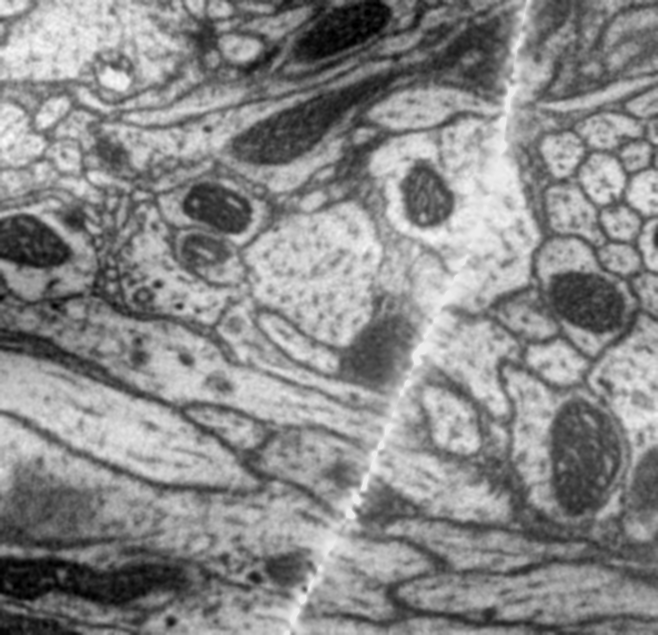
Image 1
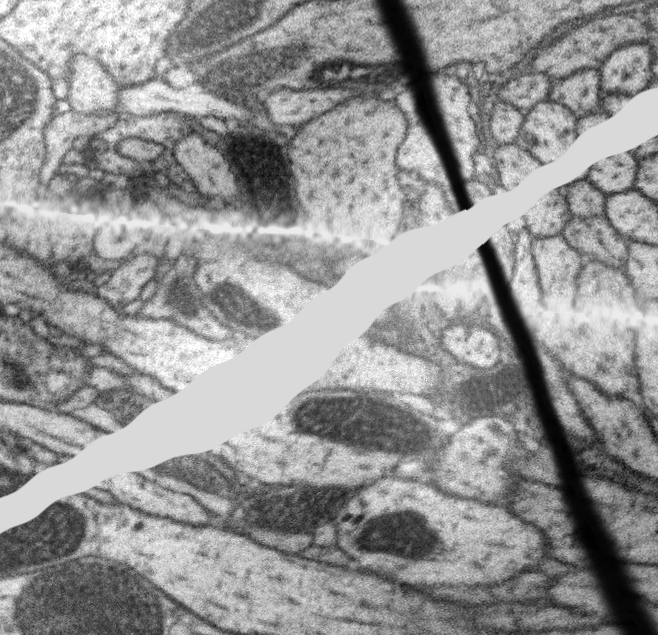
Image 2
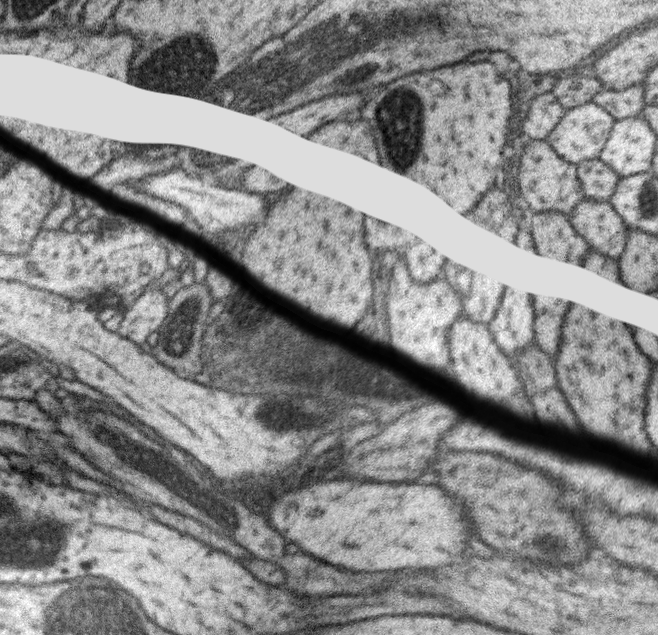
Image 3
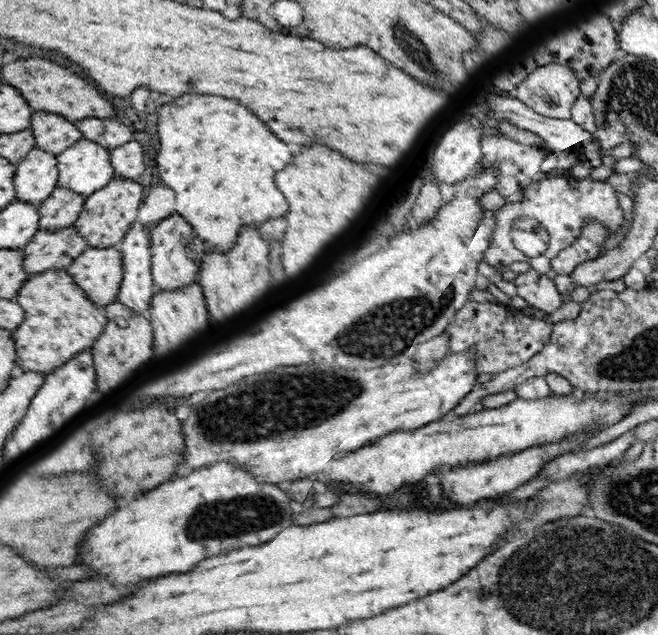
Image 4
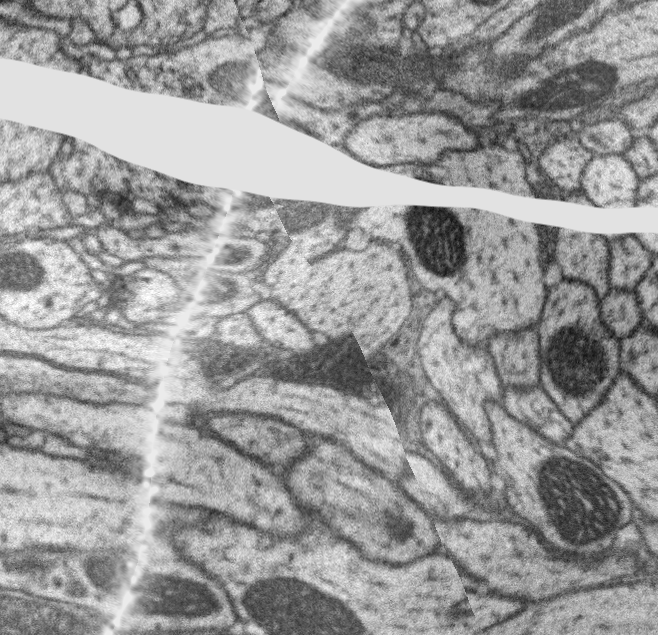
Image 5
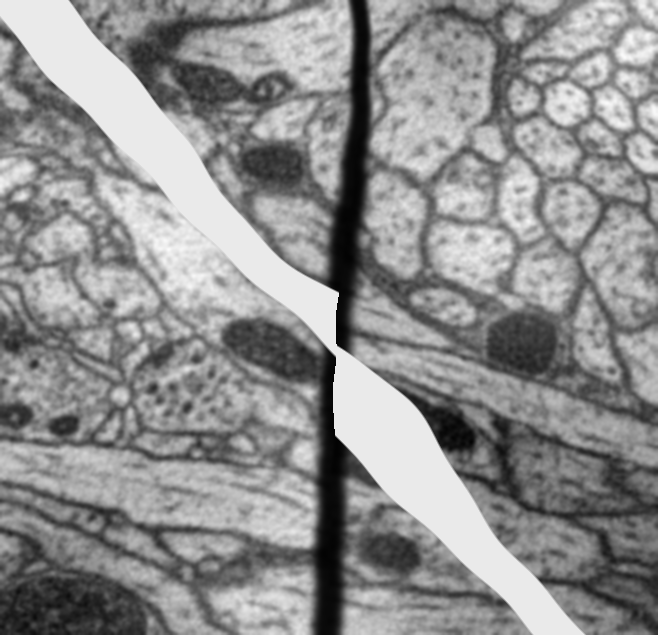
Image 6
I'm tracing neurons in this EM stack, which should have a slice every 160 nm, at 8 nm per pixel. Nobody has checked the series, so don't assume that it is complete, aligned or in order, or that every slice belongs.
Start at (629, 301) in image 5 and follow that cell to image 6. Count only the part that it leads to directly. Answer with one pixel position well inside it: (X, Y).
(612, 180)

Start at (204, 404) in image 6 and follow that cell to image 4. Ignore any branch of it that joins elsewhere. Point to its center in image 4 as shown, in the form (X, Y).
(504, 338)

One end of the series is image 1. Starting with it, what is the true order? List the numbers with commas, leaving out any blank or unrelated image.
1, 5, 3, 2, 4, 6

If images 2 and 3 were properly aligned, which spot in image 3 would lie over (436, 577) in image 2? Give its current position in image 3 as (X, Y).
(410, 570)

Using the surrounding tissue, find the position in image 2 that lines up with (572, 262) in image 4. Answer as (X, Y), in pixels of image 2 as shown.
(75, 270)

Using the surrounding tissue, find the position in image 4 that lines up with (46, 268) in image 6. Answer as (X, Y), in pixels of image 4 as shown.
(592, 215)

